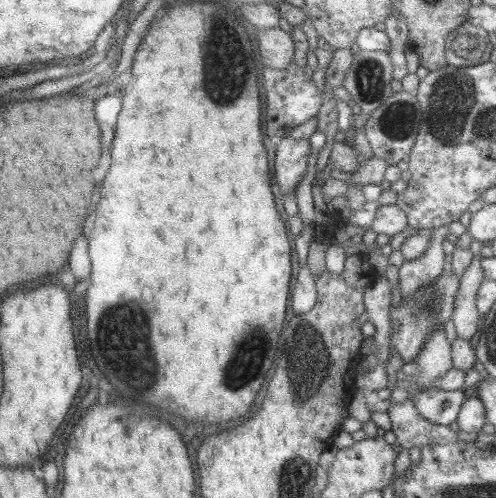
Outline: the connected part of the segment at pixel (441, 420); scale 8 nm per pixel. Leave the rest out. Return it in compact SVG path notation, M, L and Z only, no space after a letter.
M431 387L413 395L413 407L419 417L435 425L448 425L456 421L457 414L466 399L461 390L444 391Z

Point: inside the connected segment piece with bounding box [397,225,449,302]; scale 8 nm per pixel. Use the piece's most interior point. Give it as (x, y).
(414, 274)

